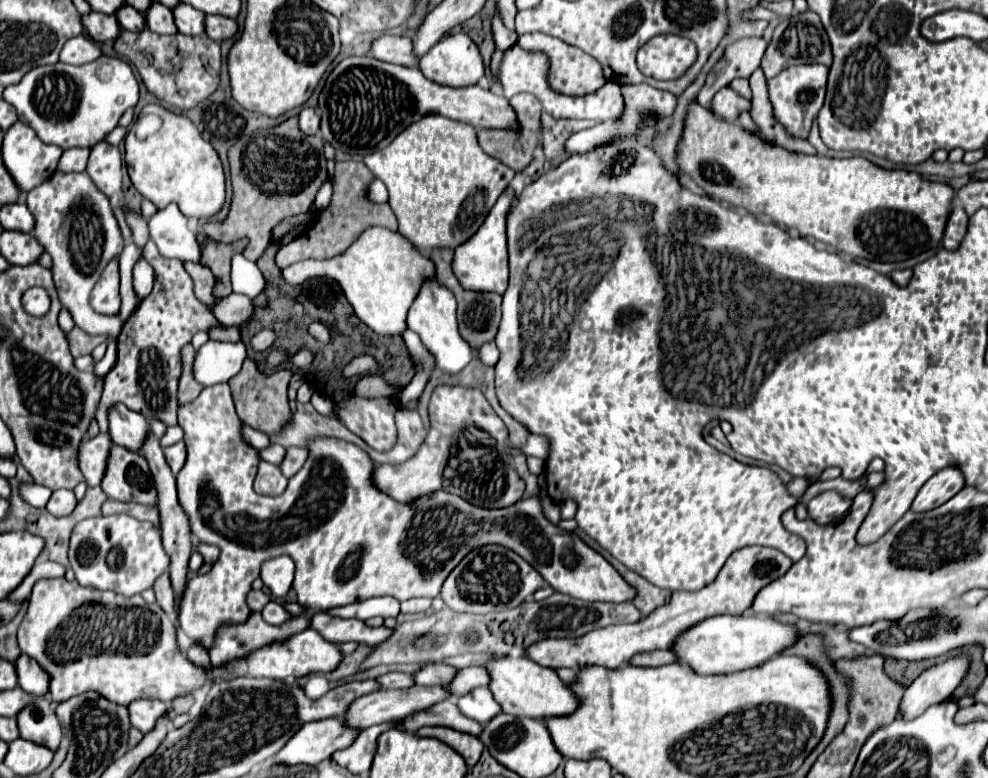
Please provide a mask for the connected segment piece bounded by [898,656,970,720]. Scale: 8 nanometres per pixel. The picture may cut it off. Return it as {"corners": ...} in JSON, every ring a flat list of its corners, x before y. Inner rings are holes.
{"corners":[[968,656,950,658,938,666,924,670,904,692,898,716,900,718,916,718,928,706,940,704,952,696,956,686,962,682,970,668]]}

